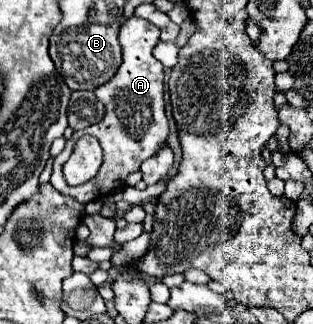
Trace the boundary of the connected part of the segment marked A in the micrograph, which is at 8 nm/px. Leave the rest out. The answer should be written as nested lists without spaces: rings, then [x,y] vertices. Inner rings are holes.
[[[130,17],[122,29],[120,29],[120,45],[124,53],[124,61],[118,69],[118,73],[102,87],[98,87],[94,93],[102,103],[106,105],[106,115],[100,123],[74,131],[74,135],[66,141],[64,151],[54,159],[54,173],[52,173],[52,185],[64,193],[72,195],[80,203],[90,203],[94,199],[100,199],[108,195],[110,191],[122,189],[126,185],[126,177],[134,171],[140,169],[142,161],[152,157],[156,151],[166,145],[168,139],[168,119],[164,113],[164,65],[152,55],[154,45],[160,41],[160,29],[140,17]],[[82,135],[94,135],[104,151],[104,163],[96,177],[92,177],[88,183],[80,187],[64,187],[64,177],[62,177],[62,165],[72,153],[74,143]]]

